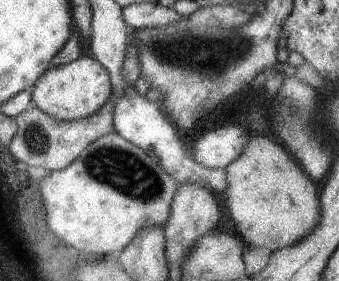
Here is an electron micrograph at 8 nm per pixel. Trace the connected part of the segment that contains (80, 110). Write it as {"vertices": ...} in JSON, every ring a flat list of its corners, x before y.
{"vertices":[[80,55,63,65,48,68,38,77,32,87,31,104,57,120,80,120,98,112,111,92,107,70,96,59]]}

